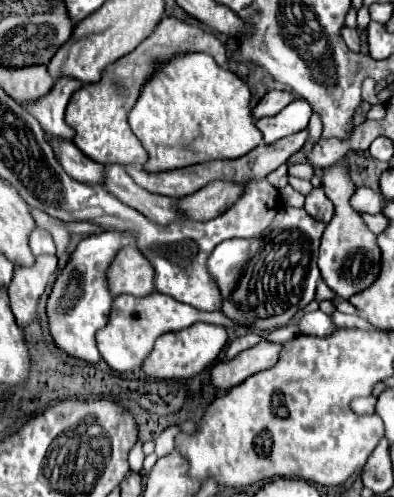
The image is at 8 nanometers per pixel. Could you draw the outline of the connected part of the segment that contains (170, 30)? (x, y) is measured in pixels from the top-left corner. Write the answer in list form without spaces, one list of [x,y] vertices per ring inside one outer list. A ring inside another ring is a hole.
[[[174,16],[162,18],[162,22],[158,24],[158,28],[152,32],[150,38],[146,38],[134,52],[122,56],[120,60],[116,60],[102,72],[100,82],[82,86],[78,92],[72,94],[72,98],[68,102],[68,110],[66,110],[66,122],[70,128],[76,130],[74,144],[88,158],[94,158],[94,162],[100,162],[100,164],[144,166],[148,162],[146,148],[132,134],[126,116],[128,116],[130,108],[134,106],[142,84],[146,82],[144,76],[150,76],[160,66],[160,62],[166,62],[174,54],[182,54],[182,52],[206,52],[220,66],[228,60],[224,44],[212,32],[206,32],[206,30],[202,30],[190,22],[178,20]]]

